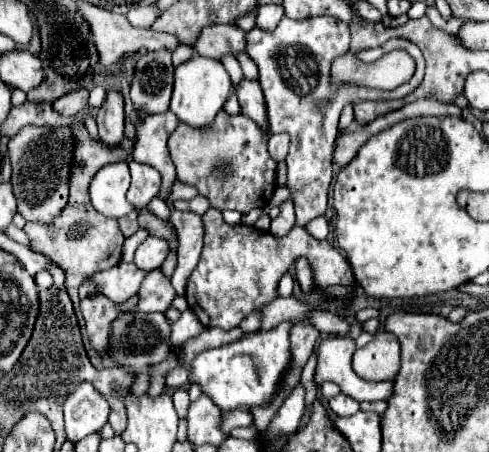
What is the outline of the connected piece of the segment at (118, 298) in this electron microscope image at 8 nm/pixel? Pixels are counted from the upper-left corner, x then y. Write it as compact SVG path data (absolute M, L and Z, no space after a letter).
M119 262L109 270L95 272L93 276L89 276L89 280L97 286L97 292L107 296L115 304L121 304L139 292L139 286L145 276L147 272L137 268L135 264Z

